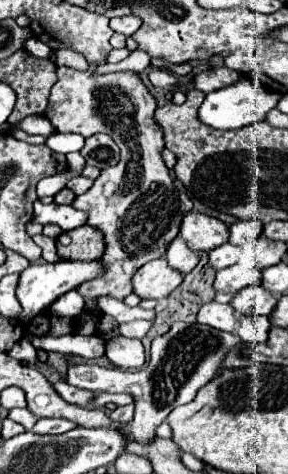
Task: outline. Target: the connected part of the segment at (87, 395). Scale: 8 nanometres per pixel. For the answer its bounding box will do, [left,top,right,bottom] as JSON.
[54,381,94,407]

